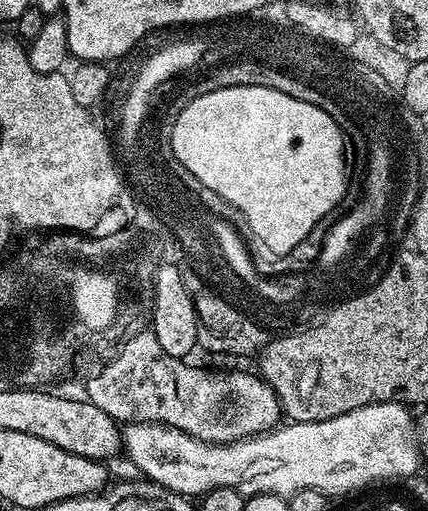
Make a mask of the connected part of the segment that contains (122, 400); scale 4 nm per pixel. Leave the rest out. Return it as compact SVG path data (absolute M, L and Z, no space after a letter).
M143 328L119 348L118 355L107 366L100 367L87 380L85 397L96 404L96 408L108 412L108 416L112 416L119 424L157 422L205 442L235 442L254 434L265 434L279 425L283 417L282 405L273 388L262 381L257 373L245 374L242 370L230 370L227 374L217 374L214 370L201 370L188 363L181 358L168 356L160 348L153 332Z

